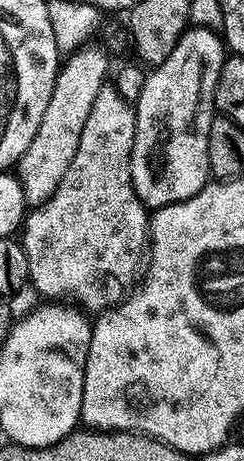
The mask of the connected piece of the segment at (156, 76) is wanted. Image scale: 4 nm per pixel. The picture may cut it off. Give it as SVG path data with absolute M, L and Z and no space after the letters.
M187 28L180 35L172 55L164 63L153 66L145 74L143 90L134 105L134 142L130 156L132 183L138 190L138 198L145 203L147 210L162 209L165 205L192 199L211 180L208 163L208 135L216 116L214 92L220 79L222 65L228 50L223 38L215 30Z

